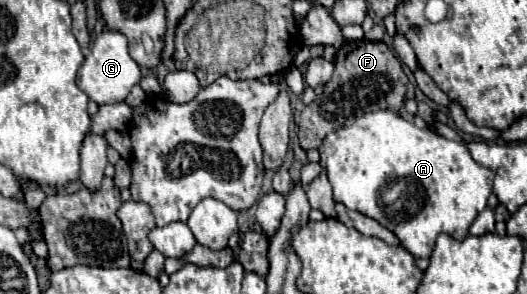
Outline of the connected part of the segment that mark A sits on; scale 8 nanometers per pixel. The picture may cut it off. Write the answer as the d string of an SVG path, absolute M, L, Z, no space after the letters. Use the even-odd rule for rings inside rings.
M390 109L366 113L350 127L328 133L318 151L320 167L326 171L334 189L334 201L342 201L348 209L376 219L380 225L390 229L400 239L402 247L414 257L430 257L440 233L464 239L468 235L468 227L478 215L478 209L482 211L486 207L492 193L494 173L478 165L464 143L450 141L430 129L418 129L414 123Z

